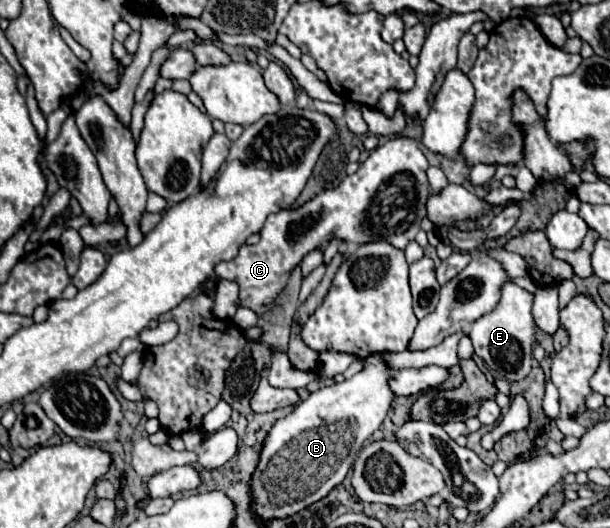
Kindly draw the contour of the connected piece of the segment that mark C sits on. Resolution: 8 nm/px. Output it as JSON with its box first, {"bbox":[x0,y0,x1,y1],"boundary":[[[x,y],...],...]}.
{"bbox":[214,139,431,317],"boundary":[[[389,139],[375,147],[359,165],[357,173],[347,175],[341,185],[321,191],[297,209],[271,213],[261,229],[261,241],[257,245],[243,245],[235,259],[219,263],[214,269],[216,276],[237,283],[241,307],[249,307],[261,317],[275,305],[275,299],[285,289],[291,271],[301,259],[313,249],[325,251],[331,239],[353,241],[357,245],[387,241],[397,249],[405,249],[415,239],[421,229],[421,219],[427,215],[425,203],[431,195],[425,175],[427,167],[429,163],[415,139]]]}

